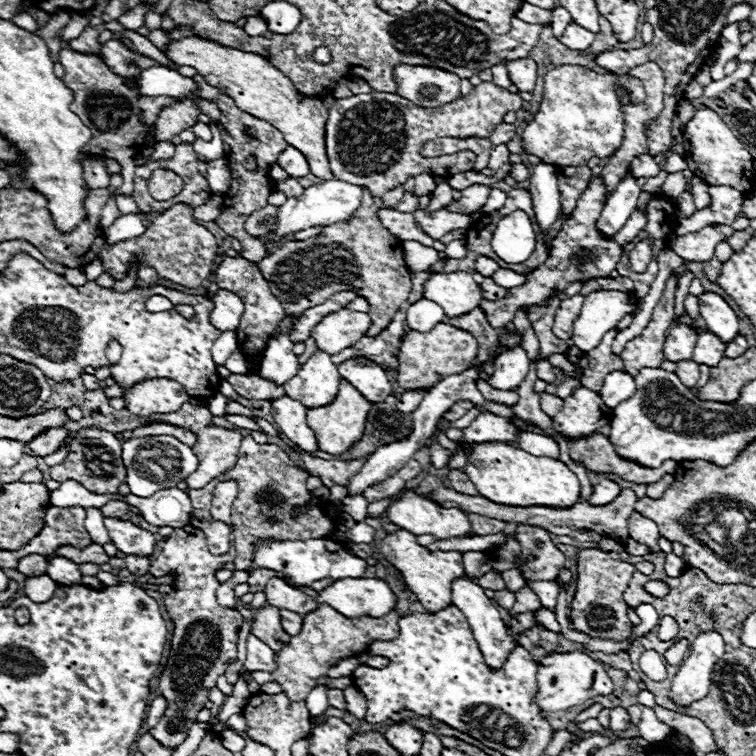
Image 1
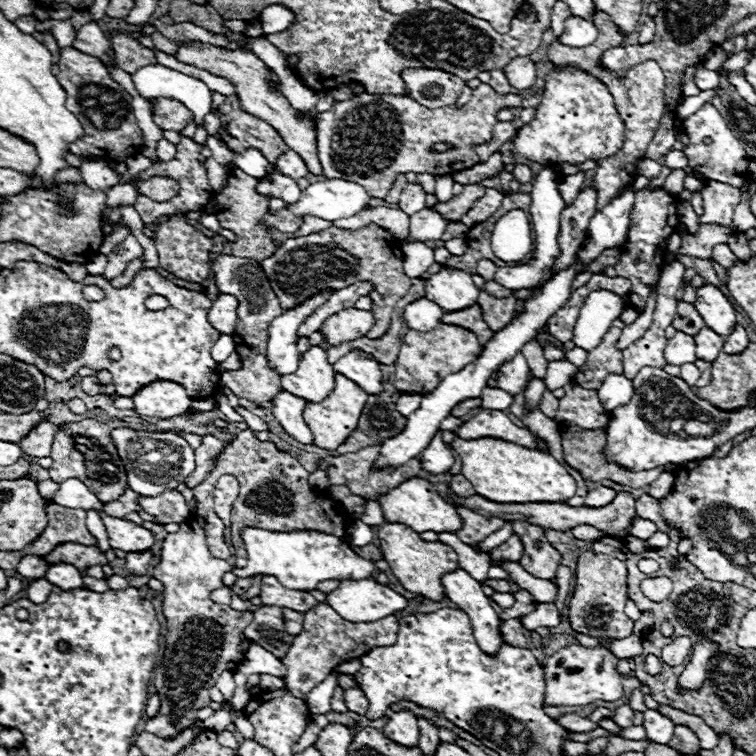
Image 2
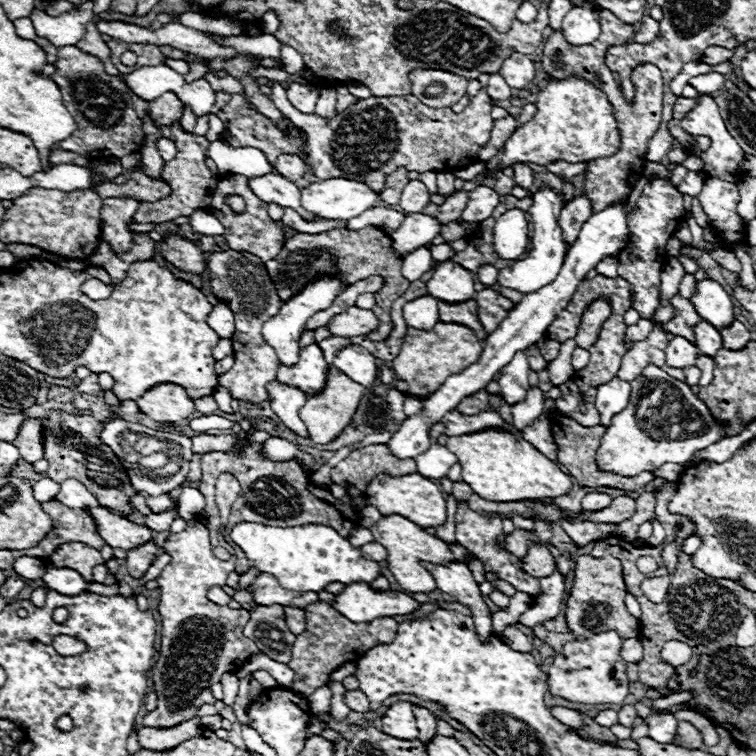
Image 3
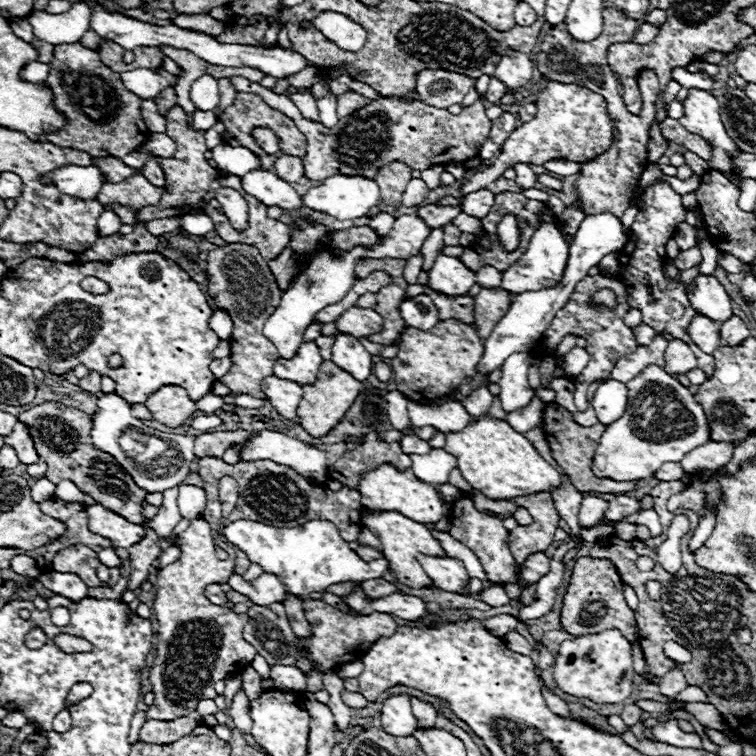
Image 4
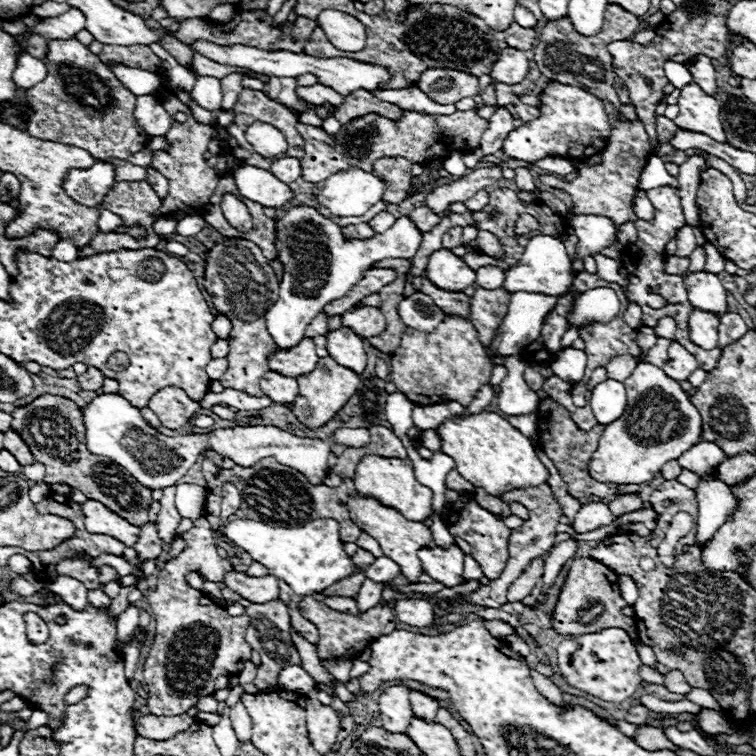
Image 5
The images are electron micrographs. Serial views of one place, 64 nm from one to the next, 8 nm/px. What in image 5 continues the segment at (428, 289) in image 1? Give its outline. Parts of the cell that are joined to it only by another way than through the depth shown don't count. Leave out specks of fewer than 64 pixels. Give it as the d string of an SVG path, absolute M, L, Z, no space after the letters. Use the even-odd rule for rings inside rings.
M446 248L432 252L426 266L426 276L438 288L450 290L450 292L462 292L466 286L472 286L476 280L474 270L468 268L460 256L452 254Z

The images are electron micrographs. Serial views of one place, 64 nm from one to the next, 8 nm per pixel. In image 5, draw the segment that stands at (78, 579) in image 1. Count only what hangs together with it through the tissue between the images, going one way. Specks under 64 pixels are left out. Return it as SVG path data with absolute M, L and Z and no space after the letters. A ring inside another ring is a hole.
M56 576L54 580L44 580L44 586L48 590L52 590L54 594L60 594L62 600L72 606L74 610L84 610L84 606L88 606L88 590L84 588L82 582L78 582L76 578L70 576Z

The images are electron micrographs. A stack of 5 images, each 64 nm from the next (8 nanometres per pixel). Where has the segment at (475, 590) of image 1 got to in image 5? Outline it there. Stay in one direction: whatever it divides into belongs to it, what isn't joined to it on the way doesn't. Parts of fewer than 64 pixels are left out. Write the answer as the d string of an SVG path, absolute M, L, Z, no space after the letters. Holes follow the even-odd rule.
M434 546L434 548L420 548L418 550L418 558L422 562L422 568L428 576L432 576L434 580L442 582L444 586L452 588L464 582L462 578L462 560L464 560L464 552L458 546L450 546L450 548L442 548L442 546Z

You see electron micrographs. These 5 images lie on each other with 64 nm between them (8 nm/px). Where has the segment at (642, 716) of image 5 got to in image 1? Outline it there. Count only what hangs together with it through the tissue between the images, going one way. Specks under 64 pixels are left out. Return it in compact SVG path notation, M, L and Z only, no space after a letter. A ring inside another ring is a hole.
M618 706L610 710L610 730L624 730L630 726L630 714L626 712L626 708Z

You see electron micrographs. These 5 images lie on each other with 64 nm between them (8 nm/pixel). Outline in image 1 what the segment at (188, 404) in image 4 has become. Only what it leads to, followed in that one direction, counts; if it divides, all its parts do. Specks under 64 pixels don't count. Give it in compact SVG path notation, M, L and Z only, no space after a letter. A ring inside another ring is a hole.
M150 378L130 388L126 394L128 410L138 416L152 414L170 414L180 410L184 402L190 402L190 396L184 388L168 378Z

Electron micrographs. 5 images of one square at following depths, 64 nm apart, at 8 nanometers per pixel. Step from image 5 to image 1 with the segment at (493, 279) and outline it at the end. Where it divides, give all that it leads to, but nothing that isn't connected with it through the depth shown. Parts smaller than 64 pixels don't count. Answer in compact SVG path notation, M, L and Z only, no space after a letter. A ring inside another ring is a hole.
M480 256L480 258L476 260L476 272L478 272L478 274L482 274L482 276L490 278L490 276L492 276L496 270L498 270L498 264L496 264L492 258Z

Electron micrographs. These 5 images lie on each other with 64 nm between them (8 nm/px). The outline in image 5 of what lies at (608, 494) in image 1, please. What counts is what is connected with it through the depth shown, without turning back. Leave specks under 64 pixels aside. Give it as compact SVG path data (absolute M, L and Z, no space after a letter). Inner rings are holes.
M586 502L582 504L582 508L578 510L578 514L574 516L574 524L572 530L576 534L586 534L592 532L600 526L608 526L612 524L617 517L610 514L610 508L602 502Z

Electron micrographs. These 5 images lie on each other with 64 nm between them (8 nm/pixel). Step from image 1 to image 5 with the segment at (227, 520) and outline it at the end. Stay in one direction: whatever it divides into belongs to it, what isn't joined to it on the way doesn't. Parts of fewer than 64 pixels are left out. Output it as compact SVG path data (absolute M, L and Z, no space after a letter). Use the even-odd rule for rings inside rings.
M224 484L222 488L222 518L228 518L230 514L234 514L240 508L240 492L236 490L234 484Z

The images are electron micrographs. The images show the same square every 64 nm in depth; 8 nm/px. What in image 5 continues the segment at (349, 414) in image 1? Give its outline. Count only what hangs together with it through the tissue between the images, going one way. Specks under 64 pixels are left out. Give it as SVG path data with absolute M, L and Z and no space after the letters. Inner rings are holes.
M330 356L320 358L320 362L316 364L316 370L312 370L312 374L304 374L304 378L298 378L298 396L292 406L292 412L296 414L296 418L300 422L304 422L310 428L324 426L350 400L350 396L356 392L358 384L360 384L360 378L358 378L358 374L354 374L354 370L340 366Z

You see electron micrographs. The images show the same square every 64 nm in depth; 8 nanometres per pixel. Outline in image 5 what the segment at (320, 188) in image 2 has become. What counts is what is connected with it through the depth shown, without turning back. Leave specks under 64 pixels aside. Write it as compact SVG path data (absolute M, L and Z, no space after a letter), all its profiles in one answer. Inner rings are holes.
M360 168L340 170L326 178L326 186L316 196L336 216L362 216L370 206L382 200L386 182L374 172Z

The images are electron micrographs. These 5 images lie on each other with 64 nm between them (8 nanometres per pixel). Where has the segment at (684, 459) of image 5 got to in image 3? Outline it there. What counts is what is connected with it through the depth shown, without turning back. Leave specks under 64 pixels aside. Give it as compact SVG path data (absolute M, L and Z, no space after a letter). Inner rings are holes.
M742 434L738 436L732 436L732 438L722 438L720 442L714 442L712 446L704 448L704 450L698 450L696 452L696 458L688 460L684 466L694 466L694 464L700 464L700 462L716 462L716 464L722 464L726 460L730 460L734 456L734 452L744 444L744 438Z

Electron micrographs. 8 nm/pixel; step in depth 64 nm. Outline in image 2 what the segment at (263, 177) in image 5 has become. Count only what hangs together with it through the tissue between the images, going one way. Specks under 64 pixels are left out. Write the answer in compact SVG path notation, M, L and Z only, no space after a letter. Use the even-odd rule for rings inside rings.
M268 174L266 178L262 178L256 186L256 190L260 190L260 194L268 196L268 198L282 198L286 204L288 202L296 202L302 194L302 190L298 188L296 180L284 176L284 174ZM304 216L304 224L295 233L295 237L306 236L306 234L312 234L312 232L320 232L324 228L328 228L332 222L326 222L326 220L320 220L320 218L314 218L314 216Z

